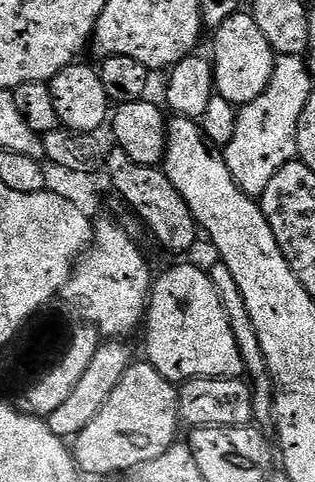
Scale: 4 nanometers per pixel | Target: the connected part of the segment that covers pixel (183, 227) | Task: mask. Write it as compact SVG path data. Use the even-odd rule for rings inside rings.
M113 147L106 156L106 169L112 179L112 192L120 195L130 207L136 211L136 216L144 220L148 232L168 252L188 252L196 244L198 225L190 206L186 206L186 198L174 190L174 182L165 174L163 167L142 166L135 164L118 147Z

